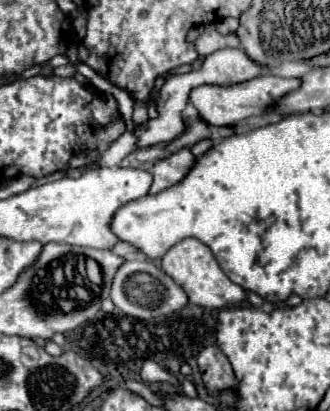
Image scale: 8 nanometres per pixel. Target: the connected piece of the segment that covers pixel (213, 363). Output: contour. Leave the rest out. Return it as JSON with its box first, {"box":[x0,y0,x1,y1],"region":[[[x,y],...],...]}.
{"box":[198,345,236,393],"region":[[[208,345],[198,353],[198,367],[200,367],[206,389],[212,393],[226,391],[236,385],[232,367],[226,355],[216,345]]]}

